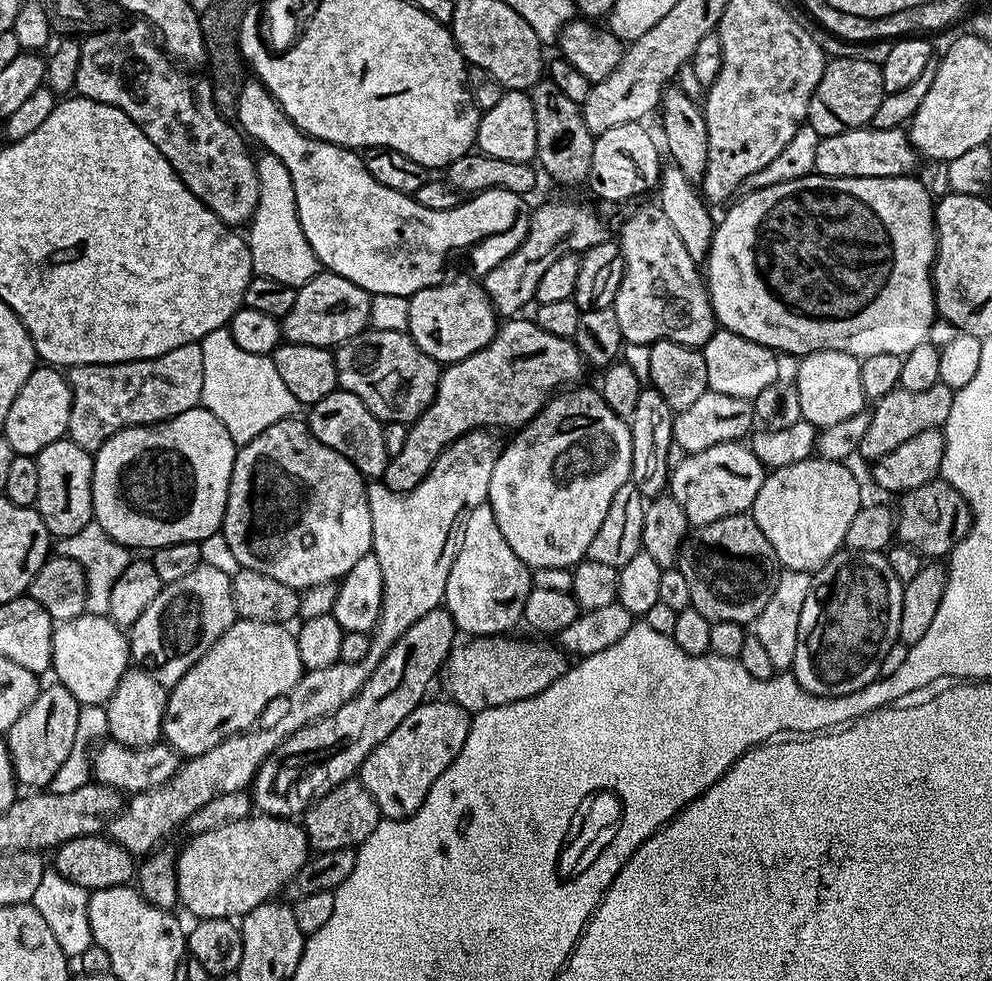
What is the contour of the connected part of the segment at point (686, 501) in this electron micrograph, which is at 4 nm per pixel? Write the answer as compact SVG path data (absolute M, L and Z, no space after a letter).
M740 442L719 444L689 454L682 466L671 469L670 494L686 510L689 525L699 526L747 513L762 490L765 475L766 469L751 447Z

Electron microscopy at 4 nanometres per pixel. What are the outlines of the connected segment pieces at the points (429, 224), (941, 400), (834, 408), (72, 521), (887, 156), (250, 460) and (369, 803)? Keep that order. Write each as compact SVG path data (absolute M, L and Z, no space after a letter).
M255 78L245 79L242 86L242 94L238 94L238 106L236 107L234 120L238 125L239 131L249 141L257 140L261 144L259 147L263 151L272 152L278 158L282 158L282 162L286 162L286 170L290 170L290 182L294 182L294 202L298 206L298 222L302 226L302 234L306 234L306 242L310 242L310 250L314 250L314 254L318 254L321 269L349 279L350 282L356 283L362 290L368 293L409 297L423 288L433 288L435 284L439 284L445 279L446 273L444 273L444 267L447 266L448 259L451 256L461 256L477 274L489 272L490 270L494 270L494 266L498 266L498 262L502 262L504 258L510 258L510 254L514 254L514 250L518 250L518 246L522 246L522 242L526 238L530 208L529 205L524 205L526 203L525 197L514 194L510 190L495 188L494 190L486 190L485 192L469 195L465 199L468 200L465 204L464 201L457 203L456 207L450 210L426 210L426 206L419 204L409 193L390 190L390 186L382 186L382 182L378 182L374 178L374 174L370 174L370 170L366 170L363 155L359 151L343 148L342 146L331 144L325 140L319 140L313 136L307 136L302 129L294 126L294 122L290 122L290 118L282 110L280 103L273 98L270 90L261 80Z
M942 383L930 386L930 390L917 392L902 390L900 387L895 388L890 394L875 401L871 409L870 427L866 430L866 435L862 437L859 455L865 456L868 462L875 462L886 454L890 454L890 450L902 446L902 442L914 438L914 434L922 434L922 430L943 429L946 418L950 418L953 395L953 389L947 388Z
M818 350L799 357L794 387L800 403L800 415L816 429L834 426L845 418L865 411L866 397L862 390L860 360L842 350Z
M67 438L50 442L38 453L38 498L34 505L36 513L42 518L49 537L63 538L78 534L82 526L93 523L92 514L92 462L93 453L82 450Z
M865 126L842 134L821 136L814 154L814 172L817 176L834 178L890 178L909 175L916 160L918 153L904 128L878 130Z
M289 418L274 422L258 438L243 445L236 453L236 461L232 467L232 477L228 487L228 501L224 511L222 531L226 542L230 542L230 550L234 550L234 558L238 558L241 568L258 570L258 574L270 574L270 578L278 578L278 582L286 582L286 586L303 590L310 586L318 586L318 582L339 581L368 552L372 551L372 527L370 526L370 506L368 505L368 484L365 477L338 450L330 450L308 429L307 423L300 418Z
M358 778L343 780L341 784L333 784L304 812L302 827L308 835L309 845L317 853L343 848L357 849L374 834L374 830L381 822L378 802L370 798L370 790Z

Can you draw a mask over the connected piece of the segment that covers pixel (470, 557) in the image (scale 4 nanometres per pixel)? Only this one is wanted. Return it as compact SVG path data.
M487 502L470 510L470 518L464 523L464 533L460 539L460 549L454 558L454 566L450 566L450 578L446 578L443 607L454 618L457 629L469 637L499 636L511 633L512 627L521 623L526 606L526 598L531 594L532 572L527 564L510 550L510 542L506 542L502 530L498 530L498 518L494 518L494 510Z

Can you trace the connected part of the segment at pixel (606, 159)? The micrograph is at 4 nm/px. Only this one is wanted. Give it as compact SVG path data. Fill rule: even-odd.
M626 122L622 126L613 126L610 130L606 130L600 136L595 137L586 188L589 188L598 199L632 200L635 196L640 196L643 192L650 191L651 188L653 191L659 185L660 169L662 167L660 152L662 156L662 148L658 143L657 137L655 140L644 127L643 123Z

